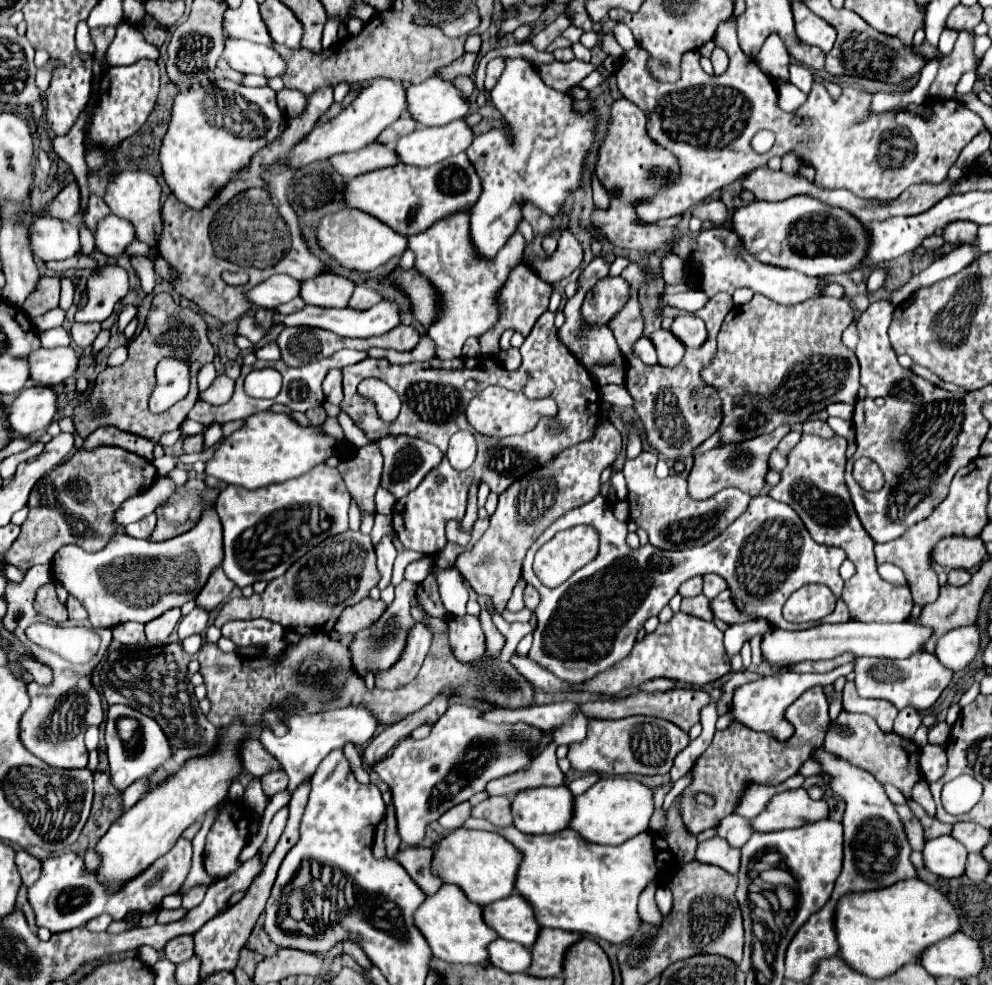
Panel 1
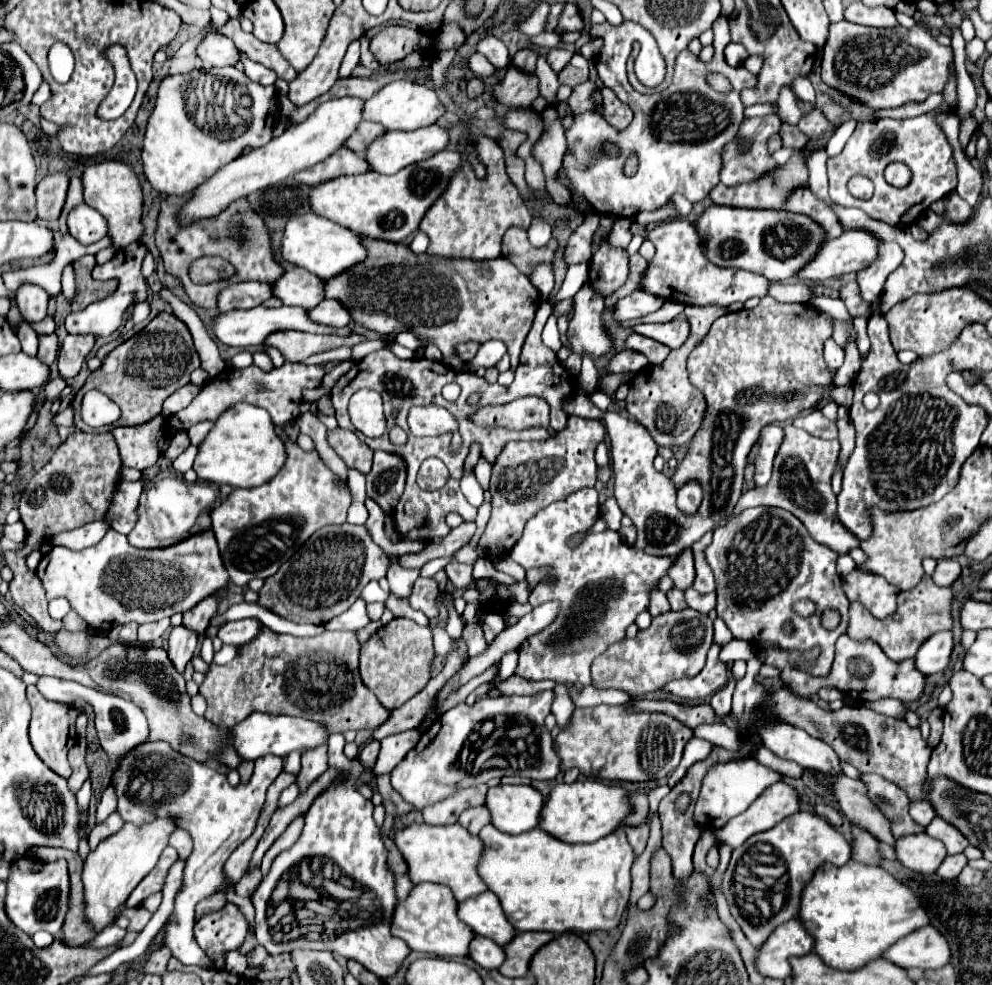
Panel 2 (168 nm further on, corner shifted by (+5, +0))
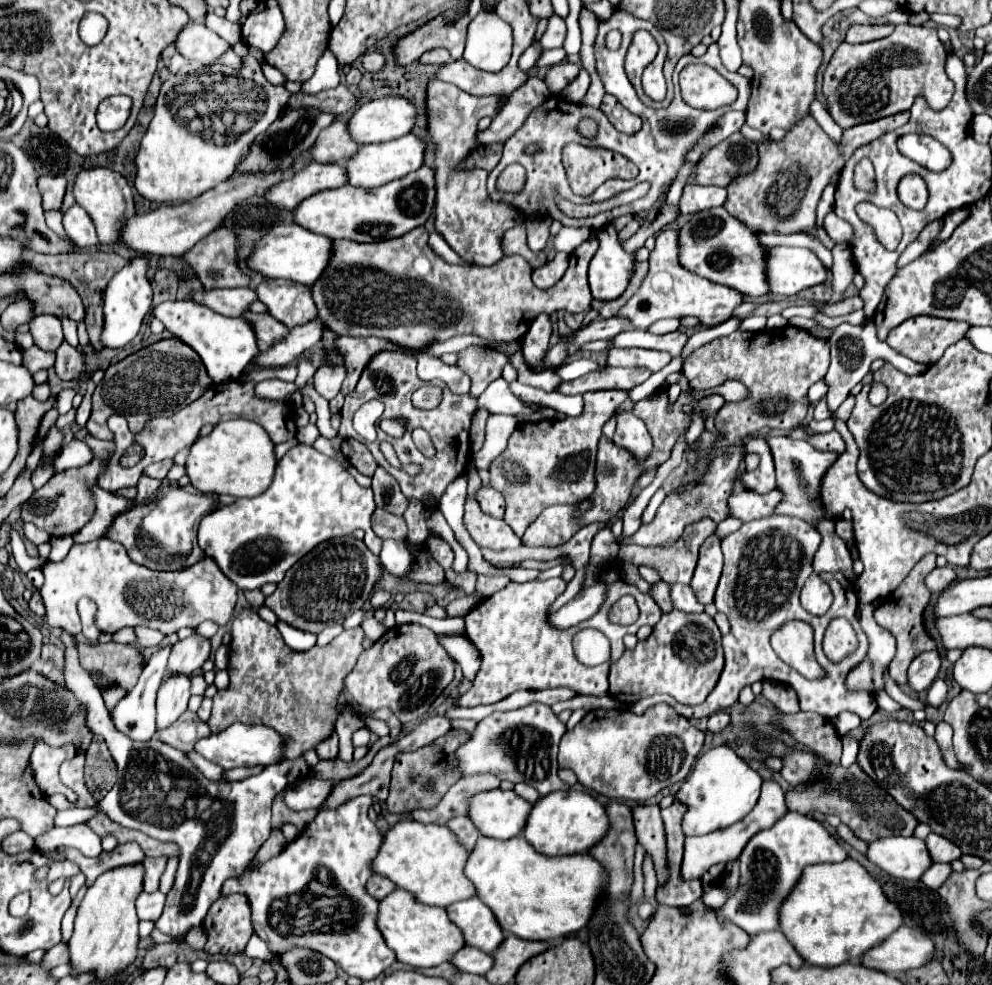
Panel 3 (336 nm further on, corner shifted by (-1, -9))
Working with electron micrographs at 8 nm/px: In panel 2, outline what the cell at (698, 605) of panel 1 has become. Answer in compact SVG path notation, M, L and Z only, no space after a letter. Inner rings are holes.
M675 586L667 592L667 600L671 604L671 610L683 610L683 608L687 608L687 604L683 602L683 592L679 588L675 588Z

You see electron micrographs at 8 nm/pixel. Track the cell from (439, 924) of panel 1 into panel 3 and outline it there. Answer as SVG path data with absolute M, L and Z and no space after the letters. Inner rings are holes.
M395 889L391 895L381 899L377 927L387 945L397 953L397 959L411 967L435 967L447 963L461 947L465 947L465 937L457 925L453 925L443 907L425 905L403 889Z

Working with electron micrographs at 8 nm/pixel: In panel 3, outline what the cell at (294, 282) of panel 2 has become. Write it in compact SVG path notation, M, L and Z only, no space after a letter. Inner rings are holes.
M267 279L257 285L255 291L259 295L259 301L269 307L269 315L273 315L289 329L309 323L317 317L313 295L309 287L301 283L293 283L289 279Z

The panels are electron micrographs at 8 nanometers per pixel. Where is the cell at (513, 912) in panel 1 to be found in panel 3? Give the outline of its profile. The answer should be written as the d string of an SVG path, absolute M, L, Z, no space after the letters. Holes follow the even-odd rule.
M477 897L453 903L447 909L447 913L449 919L463 931L467 945L493 953L505 939L501 925L497 923L497 917Z

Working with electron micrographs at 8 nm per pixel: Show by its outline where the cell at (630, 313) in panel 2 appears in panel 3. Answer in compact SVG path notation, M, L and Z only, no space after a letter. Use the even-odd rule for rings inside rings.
M615 315L611 319L603 319L603 321L591 321L583 331L575 333L575 341L569 347L569 355L573 355L579 345L583 345L585 341L595 341L595 339L613 339L615 335L619 335L621 331L631 329L629 319L621 319L621 315Z

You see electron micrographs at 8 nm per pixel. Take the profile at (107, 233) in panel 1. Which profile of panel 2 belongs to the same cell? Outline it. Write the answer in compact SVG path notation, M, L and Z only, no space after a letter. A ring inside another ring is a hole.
M79 204L69 212L67 228L69 234L85 246L107 236L107 222L103 222L99 212L91 210L87 204Z

